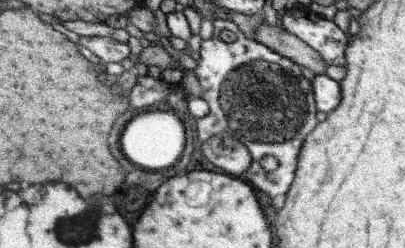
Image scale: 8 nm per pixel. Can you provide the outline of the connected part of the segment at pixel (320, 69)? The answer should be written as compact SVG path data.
M265 21L256 28L254 35L256 40L269 45L278 53L282 53L282 56L286 56L289 60L311 70L315 75L327 74L328 65L321 58L321 54L297 36L286 32L286 28L282 24L272 26Z

